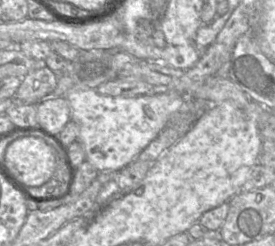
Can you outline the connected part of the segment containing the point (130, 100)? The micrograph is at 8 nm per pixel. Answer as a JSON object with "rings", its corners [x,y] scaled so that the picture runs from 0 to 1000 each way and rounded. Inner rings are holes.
{"rings":[[[345,362],[251,366],[236,386],[258,443],[258,488],[287,512],[280,573],[298,589],[309,646],[360,699],[429,699],[484,650],[593,533],[622,472],[676,415],[655,374],[611,362],[600,374],[498,394],[389,390]]]}

